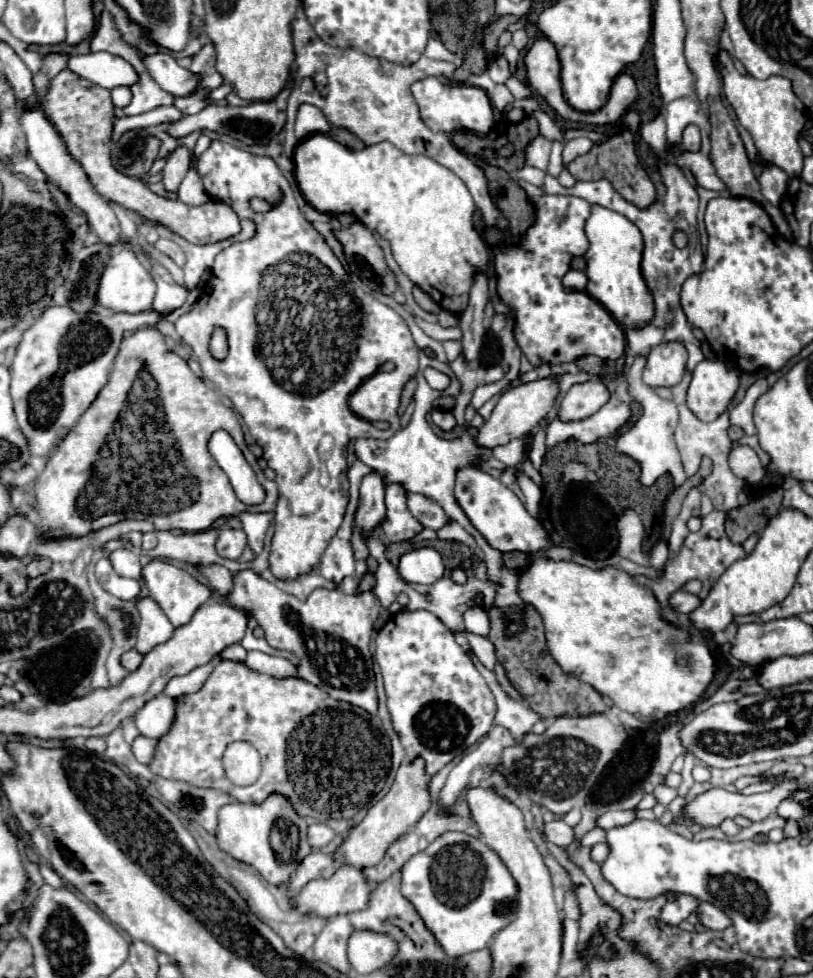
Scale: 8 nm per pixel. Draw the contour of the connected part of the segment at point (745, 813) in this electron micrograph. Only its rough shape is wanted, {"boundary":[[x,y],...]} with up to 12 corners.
{"boundary":[[788,785],[742,795],[710,789],[682,807],[692,823],[710,829],[736,815],[762,821]]}

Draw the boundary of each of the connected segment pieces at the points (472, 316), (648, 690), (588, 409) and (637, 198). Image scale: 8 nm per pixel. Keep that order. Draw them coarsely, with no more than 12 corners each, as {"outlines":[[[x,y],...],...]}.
{"outlines":[[[476,275],[460,329],[462,357],[472,363],[484,345],[488,279]],[[614,567],[518,581],[548,651],[642,723],[694,705],[704,641]],[[598,381],[574,385],[562,399],[560,421],[594,415],[610,393]],[[626,129],[576,157],[576,181],[608,179],[638,209],[656,189]]]}

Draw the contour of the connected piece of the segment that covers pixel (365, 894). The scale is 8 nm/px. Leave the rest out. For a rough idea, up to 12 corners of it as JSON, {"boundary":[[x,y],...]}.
{"boundary":[[342,865],[294,897],[304,915],[334,917],[368,905],[372,887]]}

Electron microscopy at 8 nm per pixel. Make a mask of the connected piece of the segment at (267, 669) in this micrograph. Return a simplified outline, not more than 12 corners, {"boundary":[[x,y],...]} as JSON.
{"boundary":[[248,651],[250,669],[272,677],[294,677],[296,665],[284,657]]}

